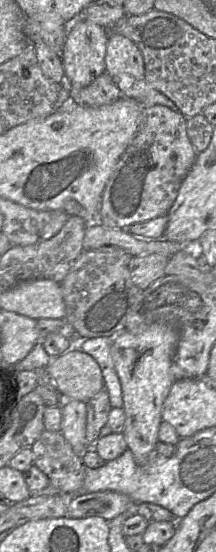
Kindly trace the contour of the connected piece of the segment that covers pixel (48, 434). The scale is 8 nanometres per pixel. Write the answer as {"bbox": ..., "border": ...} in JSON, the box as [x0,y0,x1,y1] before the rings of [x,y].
{"bbox":[31,430,86,495],"border":[[[44,430],[31,449],[34,465],[49,477],[61,494],[84,495],[79,491],[83,486],[86,465],[61,431]]]}

